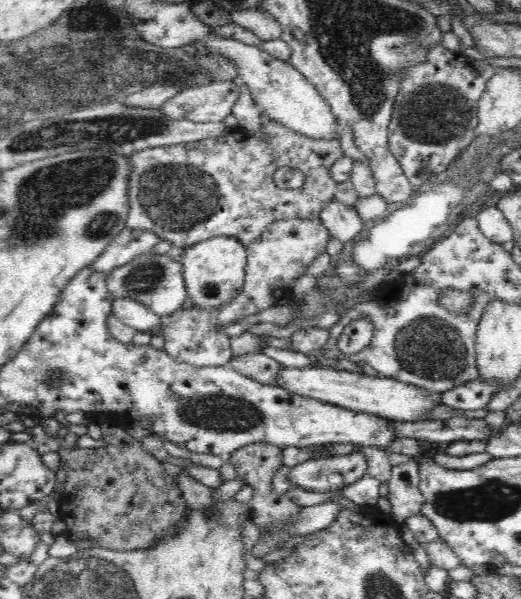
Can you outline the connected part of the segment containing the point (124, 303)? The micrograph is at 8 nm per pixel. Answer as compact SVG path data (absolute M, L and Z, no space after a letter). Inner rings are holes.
M114 298L112 311L121 326L140 332L156 332L162 318L141 302L129 298Z

